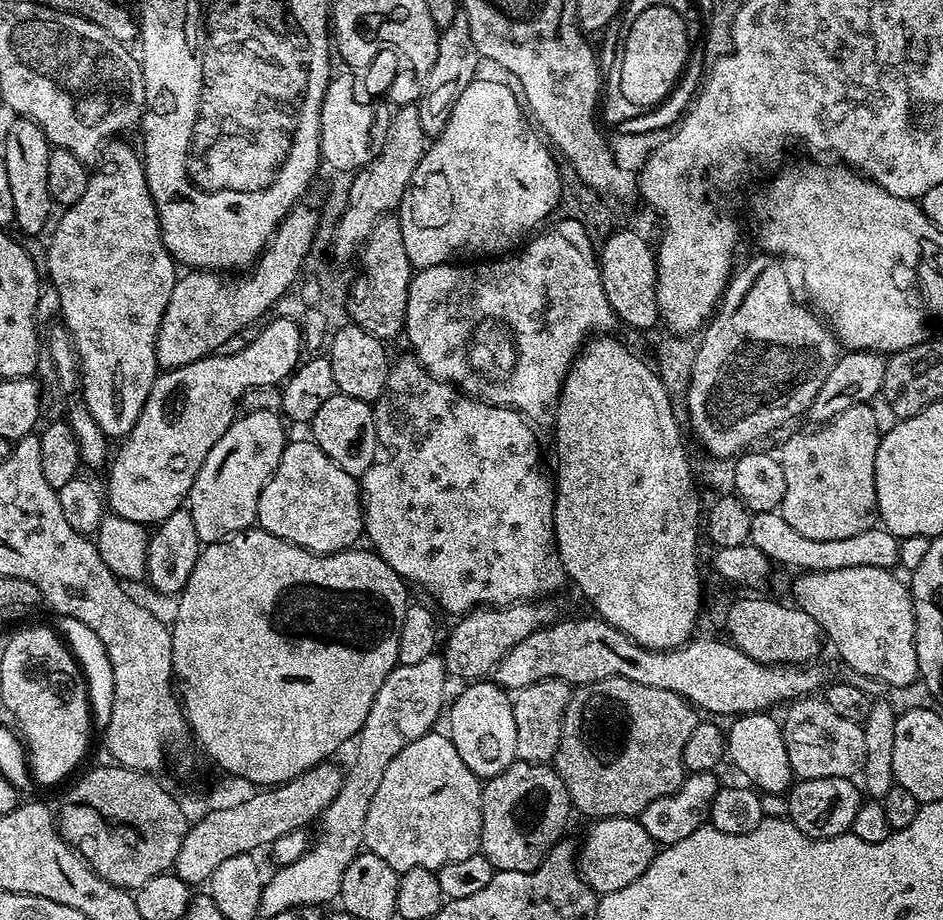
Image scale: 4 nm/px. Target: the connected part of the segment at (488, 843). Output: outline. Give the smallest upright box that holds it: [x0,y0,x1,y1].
[480,760,574,872]

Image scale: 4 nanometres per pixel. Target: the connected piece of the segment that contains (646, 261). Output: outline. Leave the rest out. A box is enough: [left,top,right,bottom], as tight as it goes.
[598,230,660,328]

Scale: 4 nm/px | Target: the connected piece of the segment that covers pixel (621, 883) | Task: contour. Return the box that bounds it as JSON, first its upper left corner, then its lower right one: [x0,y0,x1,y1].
[578,816,658,894]

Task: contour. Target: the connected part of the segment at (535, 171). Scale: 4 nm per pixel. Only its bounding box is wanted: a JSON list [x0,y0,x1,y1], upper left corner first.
[398,78,561,270]

